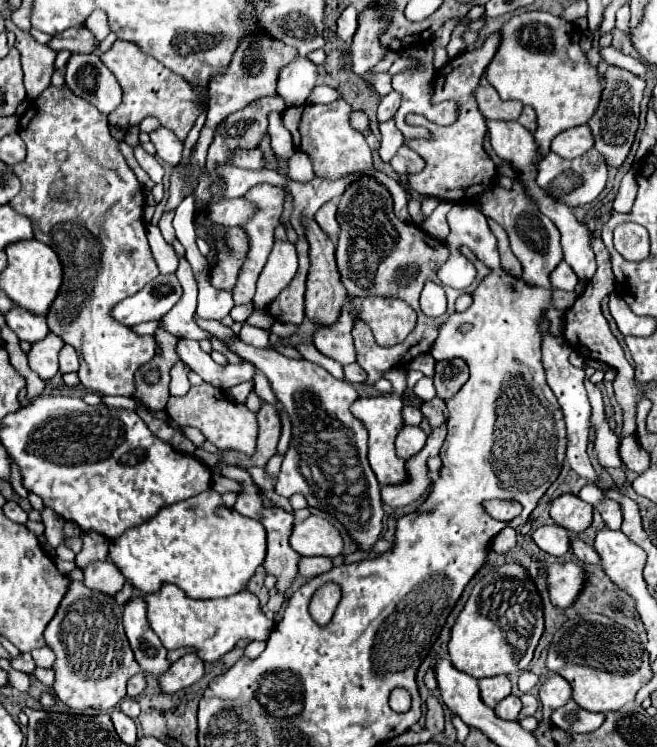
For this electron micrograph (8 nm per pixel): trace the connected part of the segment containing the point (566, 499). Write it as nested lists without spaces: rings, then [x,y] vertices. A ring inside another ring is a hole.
[[[565,493],[551,503],[551,517],[557,525],[569,529],[571,533],[581,533],[593,521],[593,507],[577,495]]]

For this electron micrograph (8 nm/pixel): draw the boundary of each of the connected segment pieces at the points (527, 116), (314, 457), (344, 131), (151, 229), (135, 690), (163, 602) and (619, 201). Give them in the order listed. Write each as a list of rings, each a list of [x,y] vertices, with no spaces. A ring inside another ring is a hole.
[[[523,107],[523,113],[519,117],[519,123],[523,127],[527,127],[531,133],[537,129],[537,119],[535,119],[535,111],[531,107]]]
[[[237,335],[229,343],[225,343],[225,347],[231,353],[237,353],[241,359],[253,363],[269,379],[273,393],[291,417],[293,437],[289,443],[289,451],[283,459],[275,491],[283,497],[303,493],[309,507],[323,509],[335,519],[339,519],[351,533],[351,537],[359,543],[359,547],[369,549],[379,539],[383,529],[383,503],[379,493],[381,487],[367,461],[367,431],[361,421],[357,421],[349,411],[349,405],[359,397],[357,389],[349,381],[337,381],[321,365],[305,359],[283,357],[271,347],[255,349],[253,345],[243,345]],[[329,453],[339,453],[337,473],[347,475],[345,485],[337,485],[331,475],[327,477],[321,471],[319,457]],[[303,467],[311,469],[311,477],[305,477]]]
[[[333,101],[327,105],[303,105],[303,107],[285,109],[283,125],[293,135],[295,149],[311,155],[317,177],[339,179],[347,173],[369,171],[373,167],[371,149],[369,149],[365,137],[357,129],[353,129],[349,115],[351,115],[351,105],[347,101]]]
[[[149,223],[147,225],[147,237],[149,237],[151,251],[155,255],[155,261],[159,265],[159,271],[161,273],[173,273],[177,269],[177,257],[175,257],[173,247],[165,243],[159,227],[153,225],[153,223]]]
[[[143,673],[129,679],[129,683],[127,683],[127,695],[129,697],[137,697],[143,689],[145,689],[145,675]]]
[[[163,585],[159,593],[145,595],[145,601],[149,609],[149,625],[159,635],[165,649],[195,647],[197,655],[209,663],[219,661],[241,639],[267,641],[273,629],[273,621],[263,615],[259,607],[259,599],[249,591],[241,591],[239,595],[227,599],[201,601],[187,597],[175,585]]]
[[[631,168],[631,171],[623,177],[621,181],[621,187],[619,187],[619,193],[615,197],[615,203],[613,203],[613,209],[617,213],[629,213],[633,203],[635,201],[635,195],[637,195],[637,171]]]

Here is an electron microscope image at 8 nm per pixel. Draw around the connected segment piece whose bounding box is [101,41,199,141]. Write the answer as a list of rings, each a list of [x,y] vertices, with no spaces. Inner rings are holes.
[[[115,41],[107,53],[101,53],[101,61],[113,69],[117,81],[121,81],[123,85],[123,103],[109,115],[111,125],[129,129],[133,125],[139,125],[143,117],[153,116],[161,121],[163,127],[171,129],[181,141],[185,141],[199,115],[199,105],[193,87],[183,77],[128,41]]]

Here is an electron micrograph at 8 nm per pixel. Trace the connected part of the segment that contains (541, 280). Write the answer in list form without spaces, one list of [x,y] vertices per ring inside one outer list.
[[[515,181],[513,189],[501,189],[501,191],[489,191],[481,193],[479,197],[475,197],[475,207],[481,209],[481,213],[493,221],[497,221],[509,235],[511,241],[511,249],[515,253],[515,257],[521,261],[523,265],[523,281],[529,285],[539,285],[539,287],[551,287],[549,285],[549,273],[559,265],[559,261],[563,259],[563,251],[559,245],[559,229],[553,225],[553,221],[549,217],[545,217],[543,213],[539,213],[539,209],[535,209],[535,203],[527,197],[527,193],[523,191],[523,183]]]

